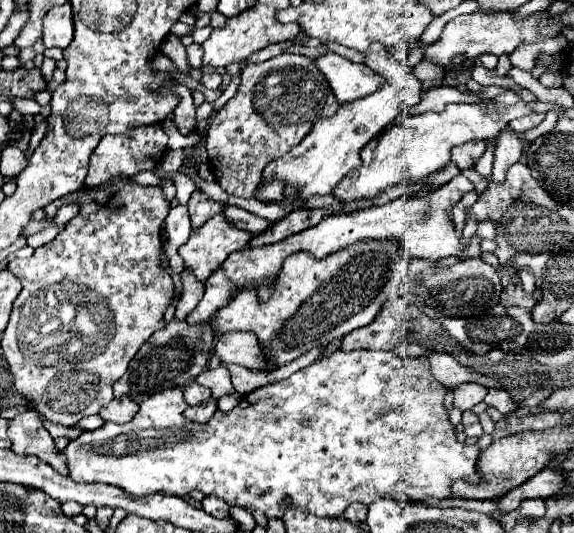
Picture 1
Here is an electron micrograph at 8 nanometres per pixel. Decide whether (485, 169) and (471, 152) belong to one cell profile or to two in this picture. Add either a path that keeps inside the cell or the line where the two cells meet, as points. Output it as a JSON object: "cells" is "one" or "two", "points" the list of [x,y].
{"cells":"two","points":[[476,167],[476,163],[479,161],[479,159],[486,151],[486,141]]}

